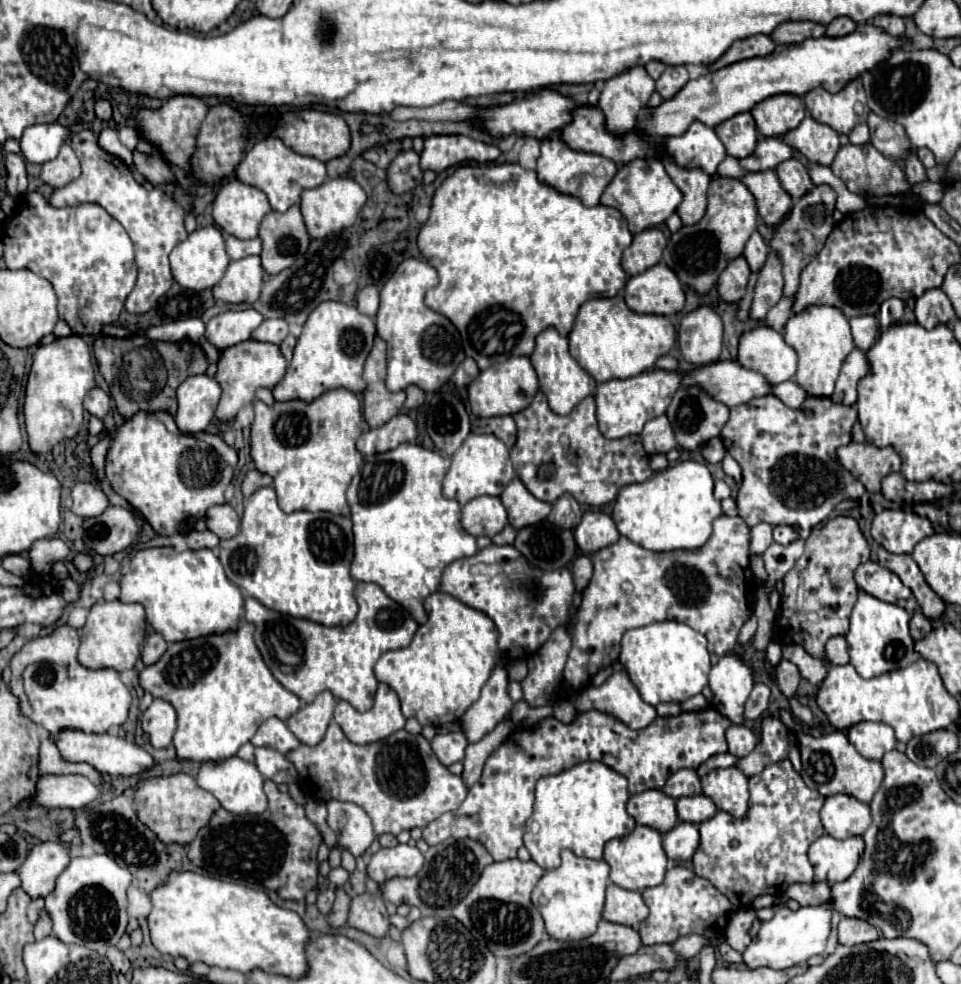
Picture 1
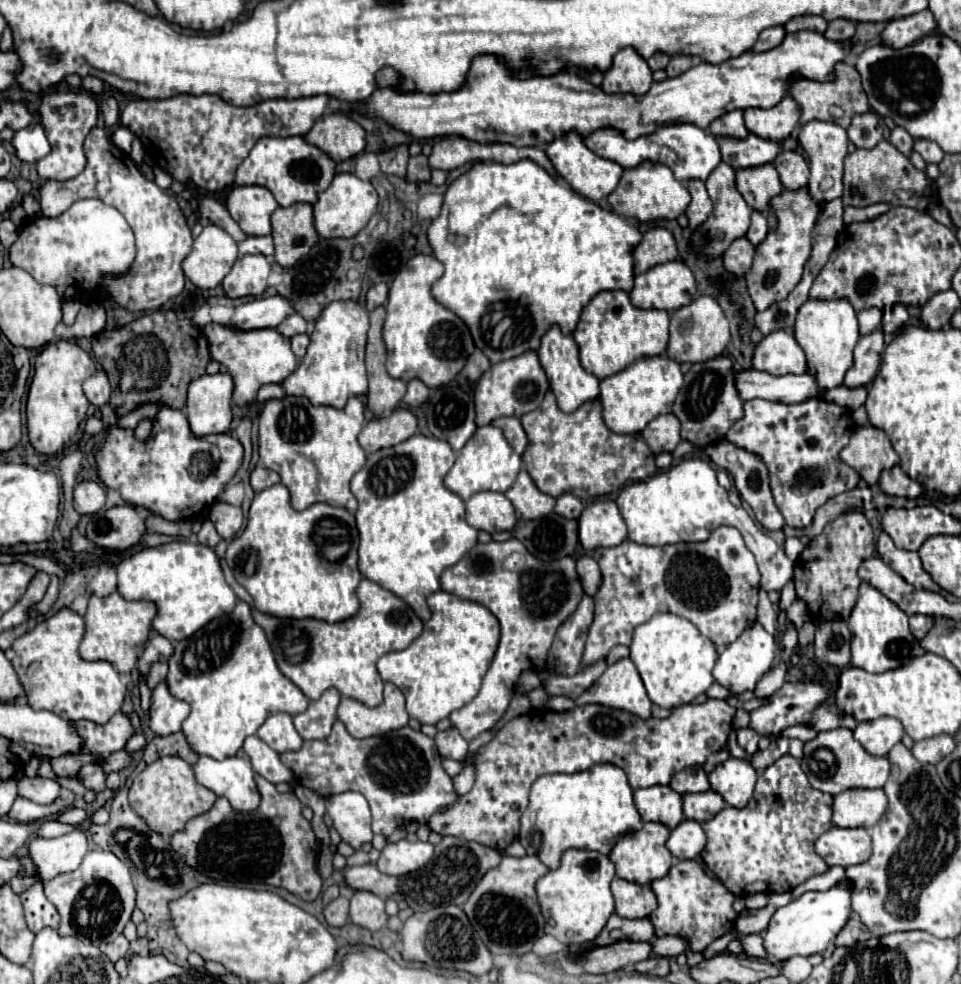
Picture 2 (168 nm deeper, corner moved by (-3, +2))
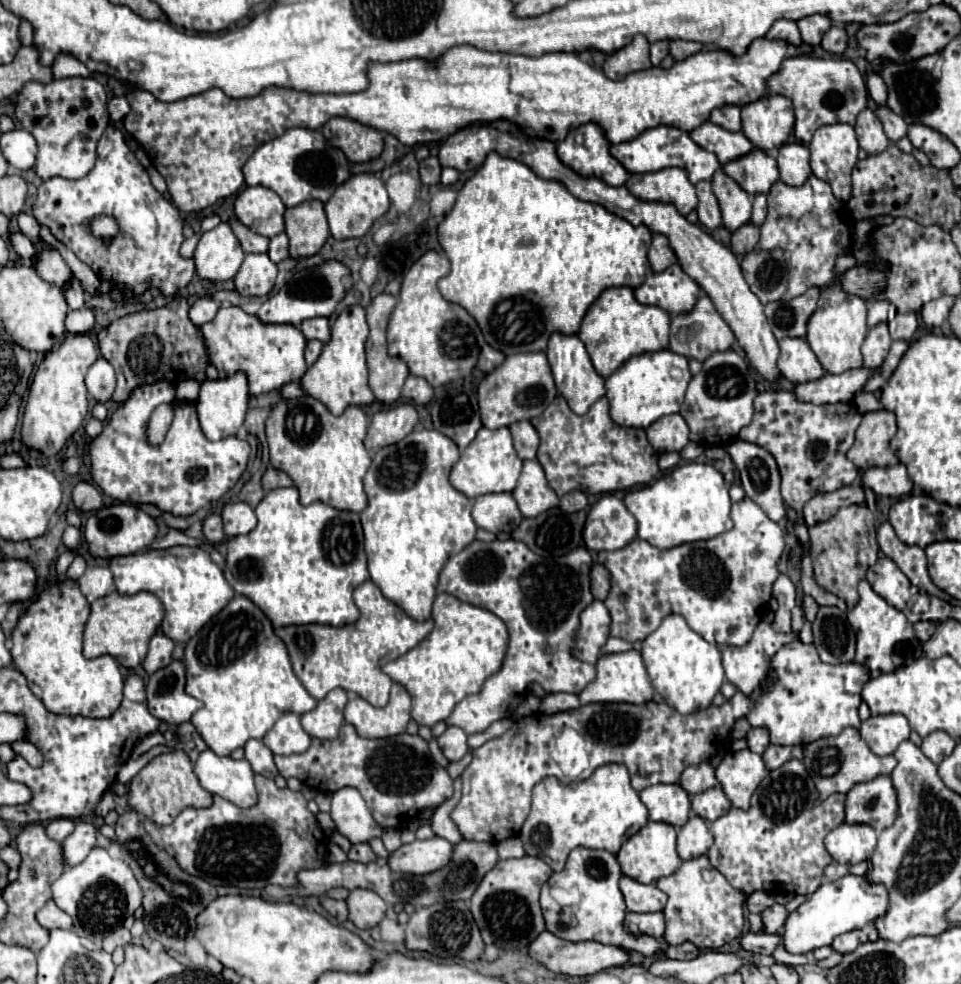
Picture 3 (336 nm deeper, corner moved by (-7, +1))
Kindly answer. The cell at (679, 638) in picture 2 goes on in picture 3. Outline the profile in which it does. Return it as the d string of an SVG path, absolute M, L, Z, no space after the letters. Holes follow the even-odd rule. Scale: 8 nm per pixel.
M668 615L660 627L644 639L642 659L658 695L682 715L710 707L724 683L720 649L692 631L682 615Z

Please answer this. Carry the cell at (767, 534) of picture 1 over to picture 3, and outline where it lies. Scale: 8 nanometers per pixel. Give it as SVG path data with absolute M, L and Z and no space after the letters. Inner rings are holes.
M734 439L726 451L730 453L734 465L740 471L740 479L742 479L742 487L746 491L746 497L750 497L754 503L758 503L758 507L772 519L772 521L780 521L786 515L786 507L780 495L780 473L778 473L778 465L774 461L774 457L760 445L742 441L742 439Z

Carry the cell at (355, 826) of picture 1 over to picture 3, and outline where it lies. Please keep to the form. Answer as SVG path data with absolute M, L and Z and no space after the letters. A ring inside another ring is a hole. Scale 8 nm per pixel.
M342 787L332 795L330 817L336 831L348 837L350 843L364 843L382 835L382 827L378 827L362 795L354 787Z

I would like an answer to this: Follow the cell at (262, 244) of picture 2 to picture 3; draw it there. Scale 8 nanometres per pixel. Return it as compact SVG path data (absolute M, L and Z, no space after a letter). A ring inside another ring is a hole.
M280 233L276 237L270 239L270 251L268 251L268 257L274 261L274 263L280 263L282 259L286 259L290 253L288 253L288 235L286 233Z

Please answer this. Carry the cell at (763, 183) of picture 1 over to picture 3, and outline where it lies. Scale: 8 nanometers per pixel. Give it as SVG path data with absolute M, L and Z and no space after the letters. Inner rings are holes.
M754 149L754 155L746 159L734 159L734 163L724 163L722 171L732 177L748 195L768 193L778 181L776 159L762 149Z

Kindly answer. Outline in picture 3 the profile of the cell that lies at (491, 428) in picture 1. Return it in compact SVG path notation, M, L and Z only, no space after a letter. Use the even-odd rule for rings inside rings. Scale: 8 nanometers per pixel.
M518 421L510 425L510 433L514 439L514 449L520 459L536 459L538 451L538 431L530 421Z

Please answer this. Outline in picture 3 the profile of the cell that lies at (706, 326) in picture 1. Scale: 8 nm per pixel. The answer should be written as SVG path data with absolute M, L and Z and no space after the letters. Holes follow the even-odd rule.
M706 295L698 299L698 303L694 305L692 311L672 317L672 325L670 325L670 351L678 353L678 355L684 355L688 359L706 361L714 351L730 349L732 343L734 343L732 329L718 315L718 311L714 309L710 297L706 297Z

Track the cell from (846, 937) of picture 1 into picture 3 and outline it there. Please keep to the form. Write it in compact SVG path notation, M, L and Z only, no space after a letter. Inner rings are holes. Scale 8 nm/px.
M858 929L858 931L850 931L846 935L838 935L838 939L834 939L834 943L832 943L832 949L846 955L846 953L854 951L860 943L866 943L866 941L868 941L866 933L862 929Z

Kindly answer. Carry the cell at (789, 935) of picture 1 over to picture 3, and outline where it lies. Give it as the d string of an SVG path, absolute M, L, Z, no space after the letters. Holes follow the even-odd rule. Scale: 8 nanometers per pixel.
M844 875L836 881L824 881L794 913L788 915L784 925L782 943L790 953L810 953L818 947L830 945L836 935L862 929L874 919L886 915L888 891L882 883L874 883L868 877Z

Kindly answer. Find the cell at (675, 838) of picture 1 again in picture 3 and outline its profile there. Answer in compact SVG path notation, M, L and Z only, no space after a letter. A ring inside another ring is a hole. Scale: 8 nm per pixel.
M692 815L686 825L678 829L678 855L684 861L704 855L712 843L714 837L708 831L708 823L698 815Z

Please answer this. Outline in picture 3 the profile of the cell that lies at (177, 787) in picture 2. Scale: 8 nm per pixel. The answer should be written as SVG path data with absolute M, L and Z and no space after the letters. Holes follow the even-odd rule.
M176 749L154 757L128 783L128 803L136 813L152 819L156 825L170 825L176 815L186 807L210 807L212 793L198 785L198 779L192 771L192 761L182 749Z

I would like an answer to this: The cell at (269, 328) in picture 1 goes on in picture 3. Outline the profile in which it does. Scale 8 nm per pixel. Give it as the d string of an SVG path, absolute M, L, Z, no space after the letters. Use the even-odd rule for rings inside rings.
M324 317L306 319L306 321L302 321L300 329L308 341L318 339L318 341L326 343L330 339L330 319L324 319Z

